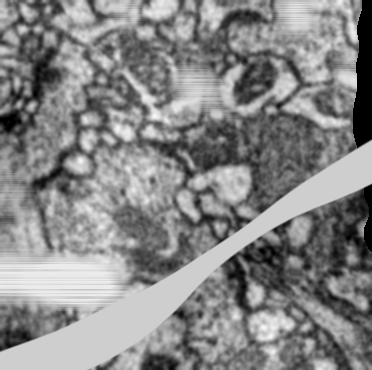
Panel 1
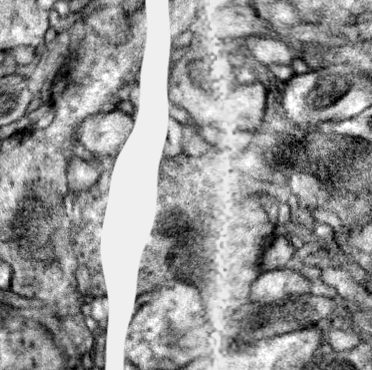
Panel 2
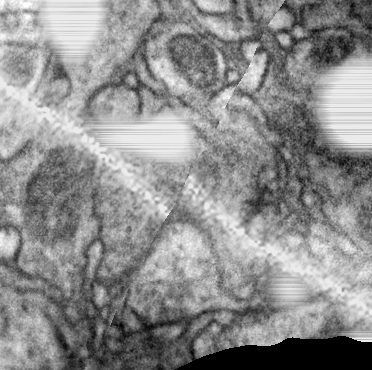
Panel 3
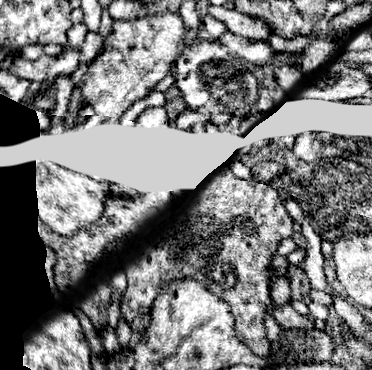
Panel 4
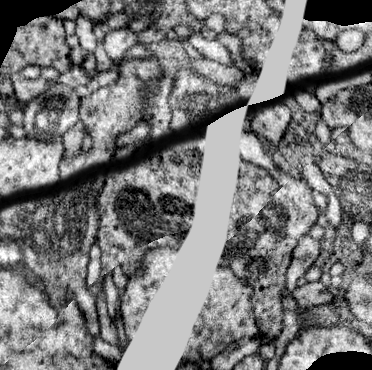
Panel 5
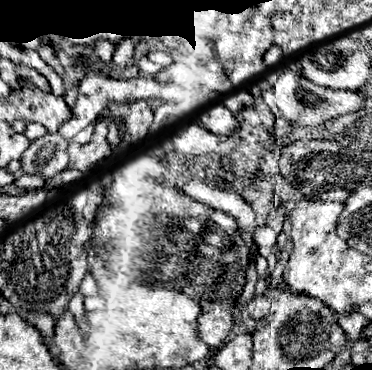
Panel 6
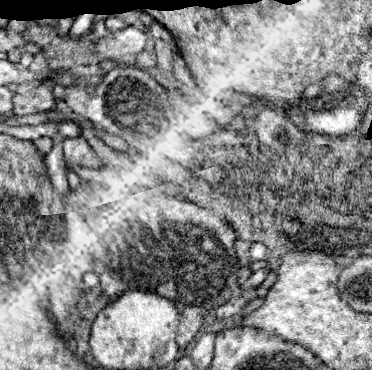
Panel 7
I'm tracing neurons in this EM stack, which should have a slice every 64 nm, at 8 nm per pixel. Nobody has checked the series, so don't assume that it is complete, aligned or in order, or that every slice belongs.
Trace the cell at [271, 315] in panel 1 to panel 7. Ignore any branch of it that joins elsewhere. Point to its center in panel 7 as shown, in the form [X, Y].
[232, 308]

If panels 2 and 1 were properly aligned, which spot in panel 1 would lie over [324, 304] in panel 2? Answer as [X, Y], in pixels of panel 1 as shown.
[310, 340]

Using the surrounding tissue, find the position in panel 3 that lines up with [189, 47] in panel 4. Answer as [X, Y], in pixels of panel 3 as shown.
[156, 21]

